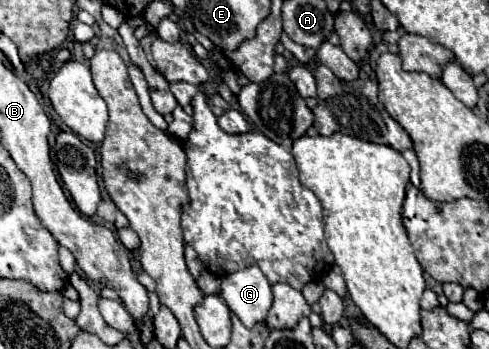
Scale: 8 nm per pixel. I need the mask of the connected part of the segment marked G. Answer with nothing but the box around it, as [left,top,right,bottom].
[220,265,272,327]

